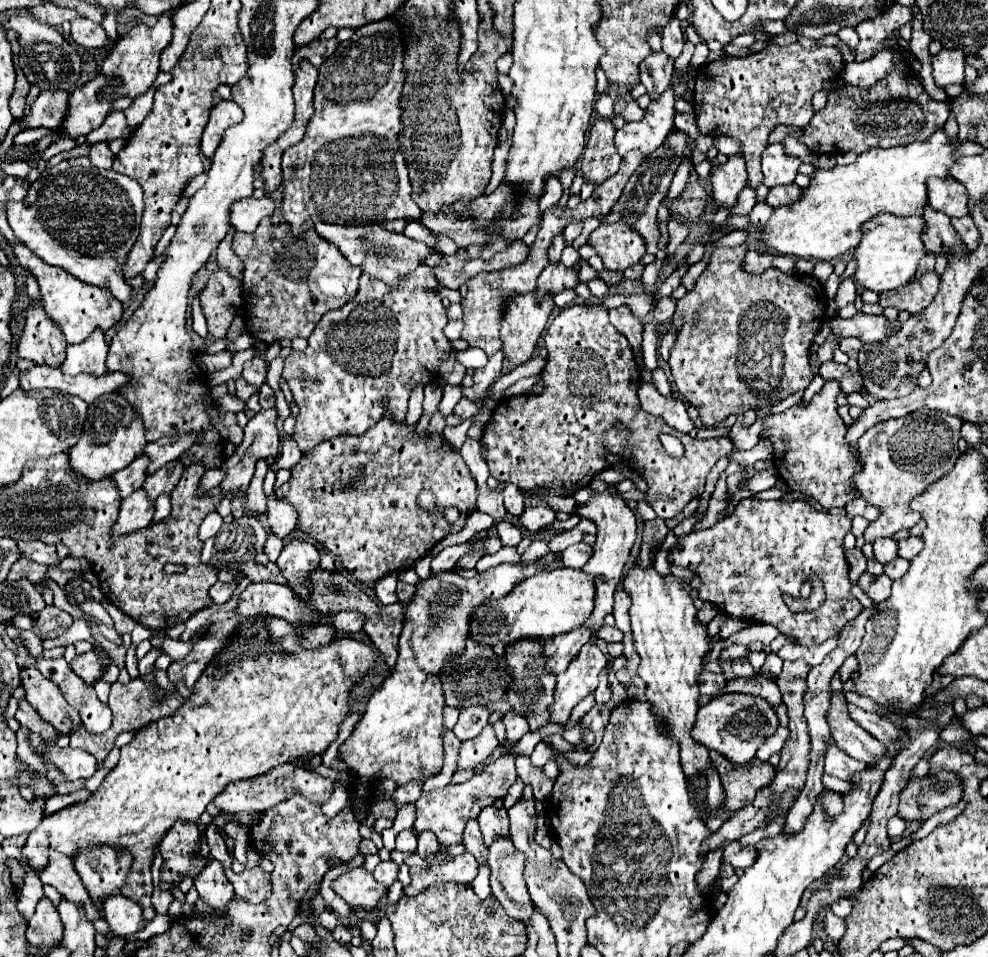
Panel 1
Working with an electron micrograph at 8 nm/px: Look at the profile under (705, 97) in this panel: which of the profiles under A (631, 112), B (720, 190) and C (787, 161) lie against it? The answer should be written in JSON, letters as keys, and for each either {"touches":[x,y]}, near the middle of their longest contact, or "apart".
{"A":"apart","B":{"touches":[746,168]},"C":{"touches":[760,164]}}

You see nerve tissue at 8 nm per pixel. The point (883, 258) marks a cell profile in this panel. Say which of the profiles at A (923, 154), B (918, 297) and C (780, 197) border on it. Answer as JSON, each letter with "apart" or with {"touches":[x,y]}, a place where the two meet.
{"A":{"touches":[879,214]},"B":{"touches":[900,287]},"C":"apart"}

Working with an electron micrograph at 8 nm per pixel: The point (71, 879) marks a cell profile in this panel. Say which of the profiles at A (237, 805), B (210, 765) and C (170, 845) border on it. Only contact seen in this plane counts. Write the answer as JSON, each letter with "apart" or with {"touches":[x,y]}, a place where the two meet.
{"A":"apart","B":{"touches":[48,857]},"C":"apart"}

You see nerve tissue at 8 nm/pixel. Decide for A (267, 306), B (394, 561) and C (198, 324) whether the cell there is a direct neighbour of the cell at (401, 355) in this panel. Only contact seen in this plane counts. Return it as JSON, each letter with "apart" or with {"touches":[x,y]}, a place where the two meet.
{"A":{"touches":[332,309]},"B":{"touches":[355,434]},"C":"apart"}

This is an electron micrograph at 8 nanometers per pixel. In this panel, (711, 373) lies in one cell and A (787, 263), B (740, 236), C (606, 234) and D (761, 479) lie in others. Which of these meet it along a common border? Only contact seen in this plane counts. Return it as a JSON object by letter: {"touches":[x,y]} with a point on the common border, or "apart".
{"A":{"touches":[779,269]},"B":{"touches":[729,246]},"C":"apart","D":"apart"}

